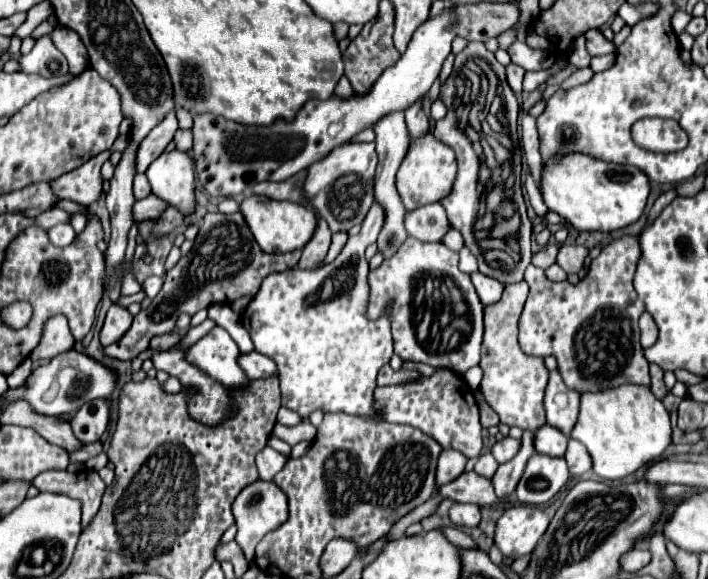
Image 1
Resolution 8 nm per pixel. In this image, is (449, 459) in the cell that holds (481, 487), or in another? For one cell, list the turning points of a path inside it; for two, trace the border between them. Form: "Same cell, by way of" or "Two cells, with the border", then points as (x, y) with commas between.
Two cells, with the border (437, 491), (442, 486), (445, 486), (446, 484), (452, 482), (452, 480), (459, 478), (465, 472)

